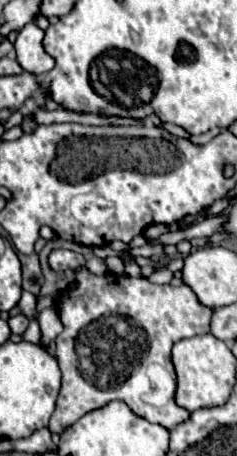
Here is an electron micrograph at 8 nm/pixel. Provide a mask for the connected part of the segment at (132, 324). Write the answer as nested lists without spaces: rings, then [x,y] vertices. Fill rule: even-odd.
[[[85,266],[77,268],[75,284],[75,288],[65,290],[55,302],[59,318],[65,326],[65,330],[55,338],[55,356],[61,366],[63,382],[49,430],[59,432],[65,426],[75,424],[87,412],[99,410],[113,400],[125,402],[135,416],[145,418],[151,424],[159,424],[167,430],[173,430],[175,426],[189,420],[189,412],[177,406],[175,398],[169,398],[161,406],[153,406],[141,400],[137,374],[143,374],[143,368],[149,364],[159,364],[167,370],[173,370],[173,344],[183,338],[205,334],[205,330],[209,332],[213,310],[203,306],[187,284],[177,288],[169,284],[159,286],[143,276],[119,278],[111,272],[97,276]],[[97,320],[101,320],[99,332],[83,330]]]

